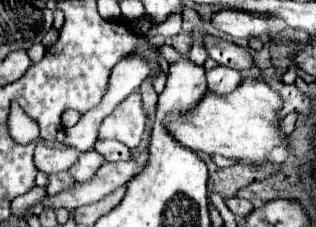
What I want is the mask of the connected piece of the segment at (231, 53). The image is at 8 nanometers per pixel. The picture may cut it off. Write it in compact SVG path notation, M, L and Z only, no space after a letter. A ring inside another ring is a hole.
M206 37L204 45L208 49L208 55L216 61L222 63L224 67L230 69L238 69L238 71L248 71L252 69L256 63L250 57L248 51L244 51L240 45L226 41L226 39L216 39L216 37Z

